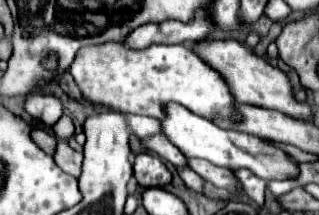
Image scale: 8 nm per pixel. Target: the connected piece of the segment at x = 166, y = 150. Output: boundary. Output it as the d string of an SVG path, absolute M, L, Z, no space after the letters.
M156 134L156 136L152 136L152 138L142 140L142 144L144 144L148 150L156 152L162 160L170 162L172 166L176 166L176 168L188 168L188 160L186 160L186 156L180 156L180 150L178 150L176 146L172 146L170 140L168 140L166 136Z

